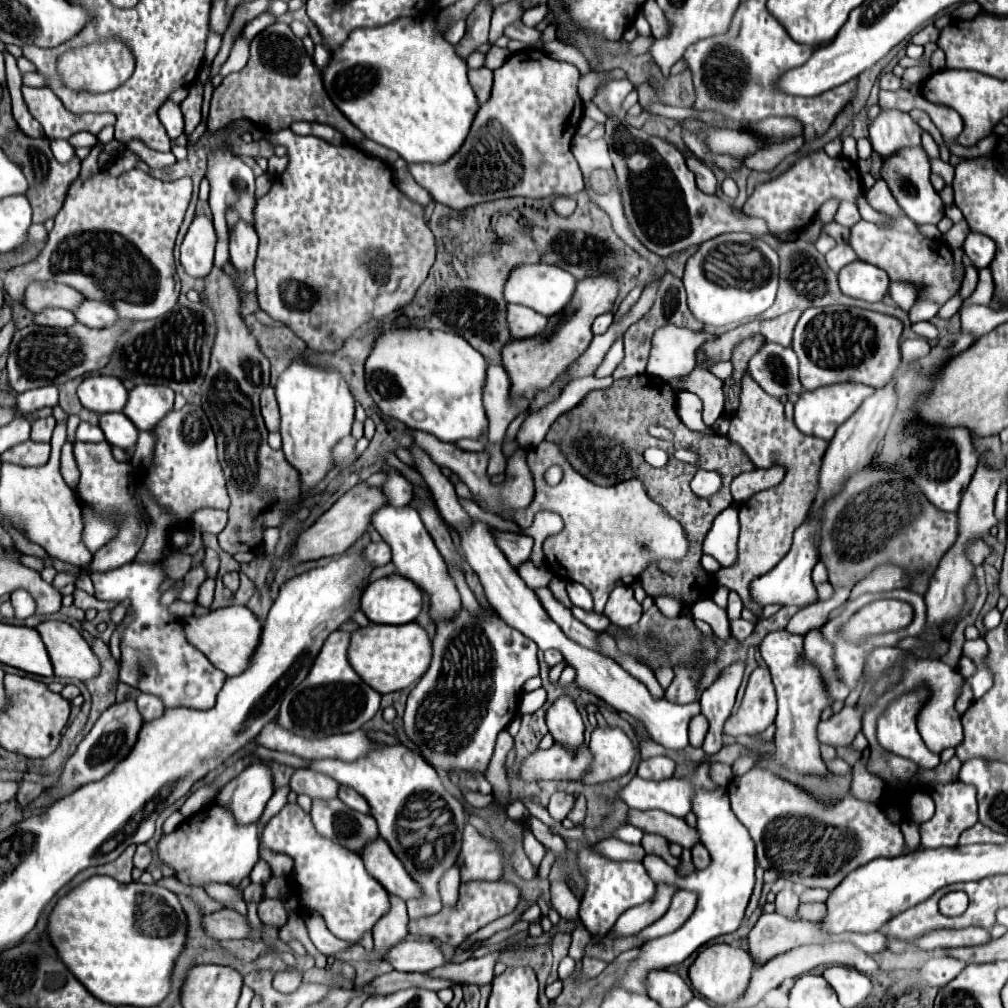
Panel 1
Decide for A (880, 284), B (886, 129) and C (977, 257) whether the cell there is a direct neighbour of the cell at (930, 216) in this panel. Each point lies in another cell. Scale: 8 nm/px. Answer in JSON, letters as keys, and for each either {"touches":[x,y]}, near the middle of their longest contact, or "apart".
{"A":"apart","B":{"touches":[903,148]},"C":"apart"}

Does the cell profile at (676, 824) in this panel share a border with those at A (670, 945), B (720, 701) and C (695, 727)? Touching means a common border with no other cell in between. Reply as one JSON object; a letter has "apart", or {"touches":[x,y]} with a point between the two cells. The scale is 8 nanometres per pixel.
{"A":{"touches":[698,834]},"B":"apart","C":"apart"}

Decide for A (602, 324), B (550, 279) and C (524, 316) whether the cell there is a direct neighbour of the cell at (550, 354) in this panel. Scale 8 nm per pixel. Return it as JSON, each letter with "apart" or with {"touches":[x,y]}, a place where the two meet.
{"A":{"touches":[594,320]},"B":{"touches":[568,302]},"C":{"touches":[533,335]}}

